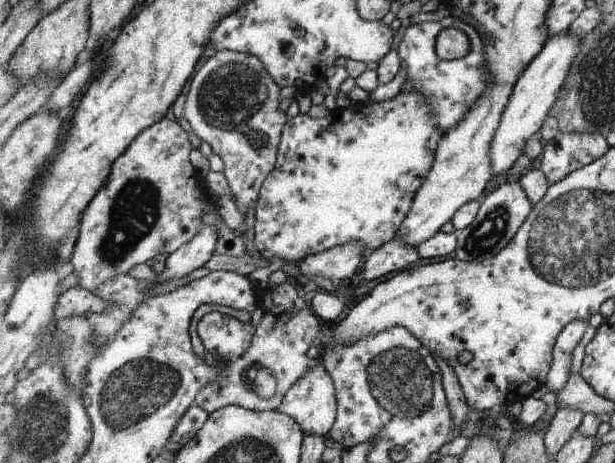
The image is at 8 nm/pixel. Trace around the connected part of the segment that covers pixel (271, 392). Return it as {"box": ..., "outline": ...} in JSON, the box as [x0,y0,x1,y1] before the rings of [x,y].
{"box":[190,277,323,414],"outline":[[[286,277],[286,279],[278,284],[268,285],[265,291],[271,298],[271,306],[269,309],[264,310],[264,316],[261,322],[255,326],[256,333],[254,333],[254,341],[252,341],[252,347],[242,356],[234,359],[231,362],[223,362],[209,353],[204,345],[202,338],[199,334],[200,320],[207,314],[213,311],[220,313],[226,313],[232,315],[240,321],[249,322],[250,312],[245,309],[238,309],[224,304],[207,303],[202,304],[195,312],[192,318],[190,326],[190,333],[192,336],[192,345],[194,345],[194,353],[198,357],[202,357],[203,361],[206,361],[206,365],[218,368],[220,367],[219,374],[216,379],[213,379],[207,386],[204,386],[199,394],[196,396],[195,405],[202,406],[209,414],[218,411],[226,406],[242,406],[249,410],[256,410],[259,412],[265,412],[270,410],[276,410],[281,406],[283,399],[287,397],[287,393],[295,386],[295,383],[303,377],[303,375],[315,368],[318,364],[317,359],[308,359],[308,349],[312,347],[312,341],[319,337],[319,334],[323,333],[322,319],[316,315],[313,311],[312,305],[308,305],[303,297],[298,295],[296,287],[294,287],[295,279]]]}

